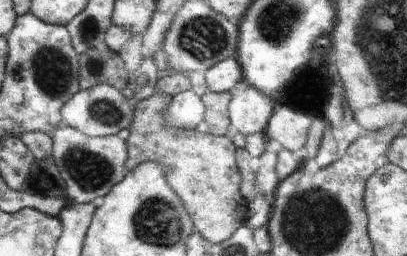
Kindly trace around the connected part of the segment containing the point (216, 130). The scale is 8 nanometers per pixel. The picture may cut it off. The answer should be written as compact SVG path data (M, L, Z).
M206 92L202 95L205 105L204 121L210 127L212 135L226 136L231 132L230 120L228 117L228 105L232 99L230 92L216 93Z

